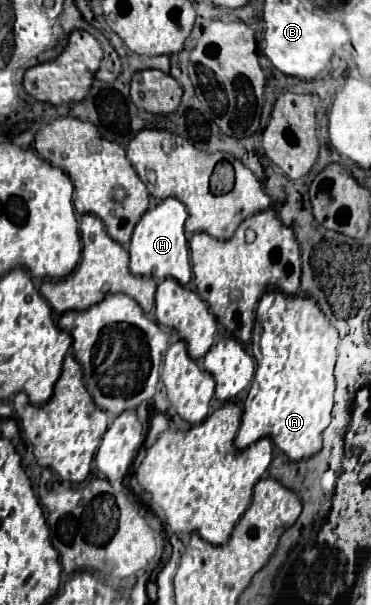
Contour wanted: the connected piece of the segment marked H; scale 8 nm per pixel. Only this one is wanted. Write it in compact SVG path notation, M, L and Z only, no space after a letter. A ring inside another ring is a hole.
M164 198L154 202L134 226L134 232L128 244L130 272L138 276L152 276L154 280L174 278L182 284L188 284L192 270L190 270L188 238L184 232L184 222L186 222L186 210L176 198Z

